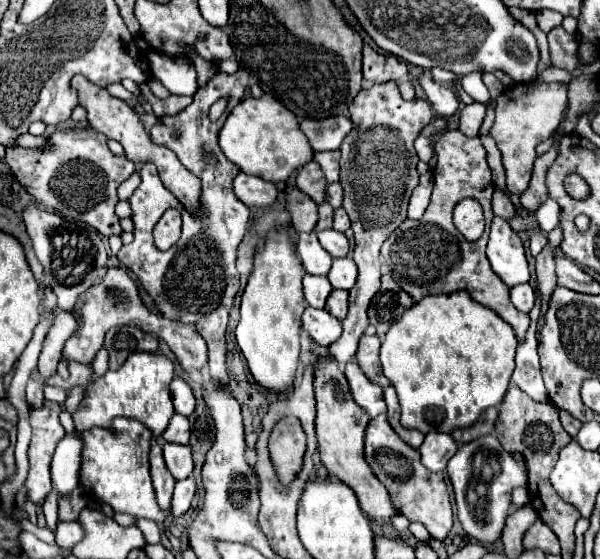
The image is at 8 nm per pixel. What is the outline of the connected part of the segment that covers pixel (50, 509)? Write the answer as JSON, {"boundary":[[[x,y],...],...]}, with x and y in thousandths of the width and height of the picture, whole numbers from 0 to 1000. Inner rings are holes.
{"boundary":[[[88,875],[72,898],[72,916],[78,934],[78,946],[92,952],[97,934],[97,882]]]}

